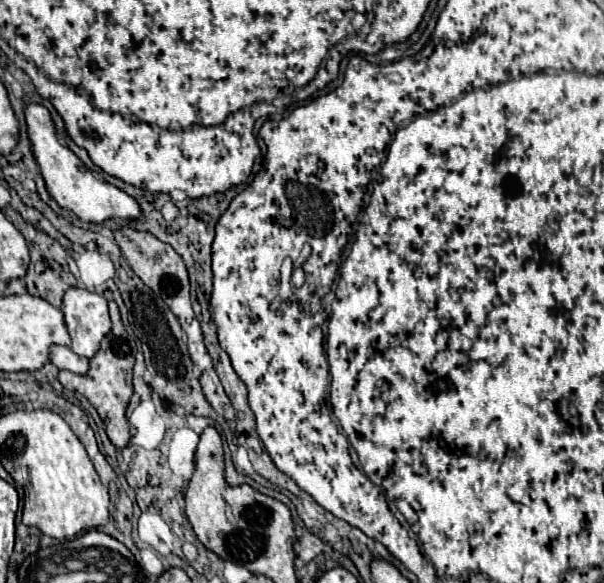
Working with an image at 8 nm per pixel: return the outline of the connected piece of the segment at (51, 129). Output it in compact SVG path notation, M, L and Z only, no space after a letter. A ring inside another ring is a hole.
M37 103L29 105L25 109L25 119L27 119L27 127L29 127L29 139L33 143L33 153L41 167L41 175L47 183L51 197L63 209L71 209L81 221L87 221L87 223L105 223L111 219L137 221L143 217L139 203L131 195L127 195L125 191L117 189L115 185L111 185L107 181L97 181L93 177L93 173L83 165L83 161L69 147L63 147L57 141L55 123L51 119L51 113L43 105L37 105Z

